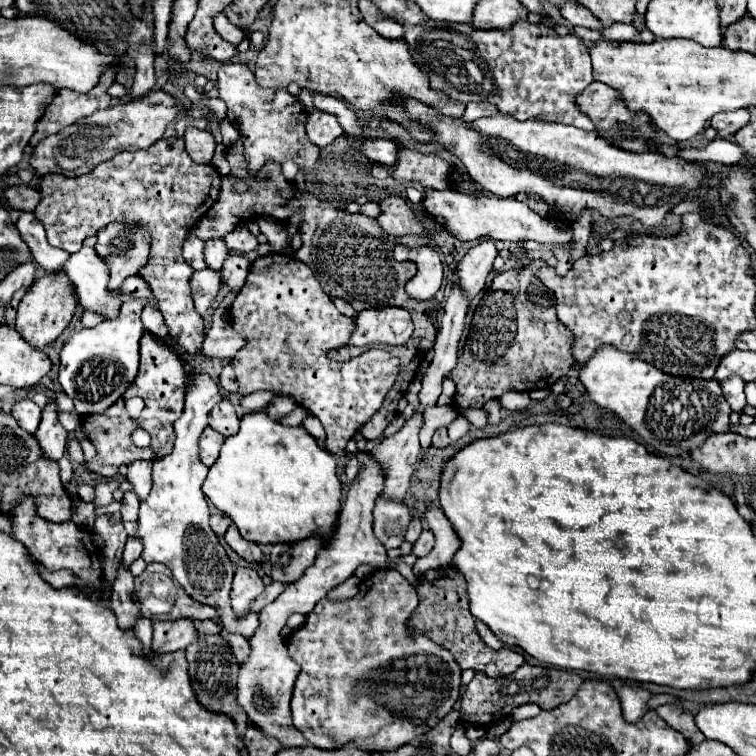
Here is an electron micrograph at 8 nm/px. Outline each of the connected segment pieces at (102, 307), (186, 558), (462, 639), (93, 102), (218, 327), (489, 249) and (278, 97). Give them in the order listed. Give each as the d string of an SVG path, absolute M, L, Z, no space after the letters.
M82 246L80 252L68 260L68 278L76 284L78 302L84 310L100 314L104 320L114 320L120 314L122 298L108 290L108 264L94 248Z
M184 364L184 372L188 374L186 400L184 400L184 414L174 424L176 444L170 456L154 460L154 474L152 474L154 486L148 498L140 502L138 530L134 536L142 542L142 548L144 548L142 558L148 564L150 562L164 564L190 598L202 604L210 604L218 610L222 626L228 632L236 632L248 638L258 628L258 614L250 614L244 620L236 620L236 614L230 606L230 596L228 596L234 568L218 536L212 532L208 524L210 508L208 508L206 496L200 490L208 468L198 458L198 438L208 426L208 412L224 396L220 394L218 384L208 374L202 374L200 370L192 370L194 378L190 382L190 370L186 364Z
M444 566L438 570L428 570L418 576L416 592L420 596L420 604L410 618L410 626L414 632L426 634L430 640L440 644L442 648L450 650L462 670L472 668L476 672L484 672L486 676L510 676L516 668L524 664L524 656L510 650L492 650L484 644L474 628L474 616L468 612L468 598L466 598L466 580L456 566Z
M112 70L104 72L104 76L100 78L100 84L88 94L78 94L72 90L60 90L60 94L56 94L52 104L46 108L46 114L40 118L36 134L30 140L30 146L36 146L46 136L60 132L68 124L74 124L78 118L84 118L84 116L100 110L100 108L110 108L110 106L122 104L124 102L122 98L112 98L106 94L110 76L114 76Z
M229 293L220 303L219 307L214 310L212 315L212 328L206 332L206 340L202 346L202 352L206 358L222 358L222 360L232 360L236 352L246 344L246 338L232 330L230 322L224 322L222 315L224 308L231 305L236 294Z
M484 240L484 242L478 242L478 246L472 246L468 254L460 260L456 268L458 286L462 288L468 302L472 302L472 298L480 290L484 290L496 254L498 254L496 246L490 244L490 240Z
M224 64L218 70L218 96L226 102L230 122L236 124L234 120L238 120L238 132L244 136L244 156L250 176L256 176L266 162L282 164L286 160L294 160L306 170L306 174L312 172L318 160L318 146L306 136L306 108L300 100L296 100L296 96L288 94L286 88L262 90L250 68L244 64Z

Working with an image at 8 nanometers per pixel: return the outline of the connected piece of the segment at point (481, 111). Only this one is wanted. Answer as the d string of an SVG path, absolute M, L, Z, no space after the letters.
M470 102L466 106L466 112L462 116L462 120L466 124L478 120L478 118L486 118L486 116L494 116L496 114L496 108L492 108L492 104L484 104L484 102Z

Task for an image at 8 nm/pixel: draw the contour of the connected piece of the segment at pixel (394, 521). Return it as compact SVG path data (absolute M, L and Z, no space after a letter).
M386 496L376 502L374 508L374 534L386 550L398 548L404 542L410 516L404 502L392 502Z

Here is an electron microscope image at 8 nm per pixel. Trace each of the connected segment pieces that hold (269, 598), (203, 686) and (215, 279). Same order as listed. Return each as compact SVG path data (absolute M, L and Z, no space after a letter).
M272 582L272 584L268 584L266 588L264 588L264 592L250 604L250 608L248 608L248 612L260 612L266 604L270 604L270 602L274 602L276 598L278 598L278 594L282 594L282 590L284 590L286 586L284 584L276 584L276 582Z
M200 622L198 624L198 640L186 648L188 656L188 674L190 674L190 684L196 694L196 700L210 712L216 714L226 714L228 718L234 720L236 730L240 736L244 736L248 728L248 718L244 716L244 710L236 704L236 678L240 664L230 652L230 646L226 640L220 638L220 626L216 622Z
M208 268L194 272L190 278L190 288L192 288L192 300L196 310L204 314L212 306L214 298L218 296L218 290L222 288L220 272L212 272Z

